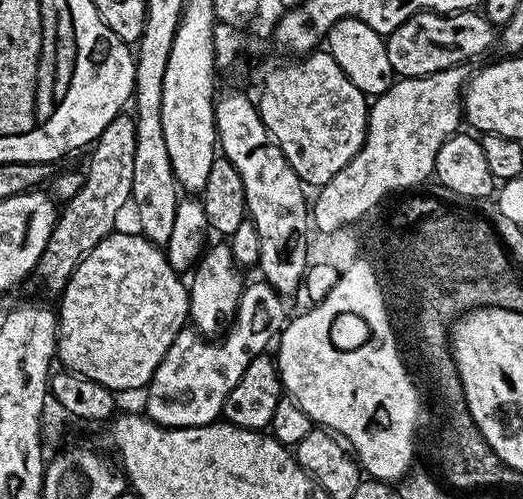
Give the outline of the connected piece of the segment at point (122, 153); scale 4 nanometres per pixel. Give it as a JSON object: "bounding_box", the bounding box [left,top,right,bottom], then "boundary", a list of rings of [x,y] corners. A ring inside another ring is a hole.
{"bounding_box":[35,114,136,294],"boundary":[[[121,114],[102,130],[94,142],[92,157],[88,160],[82,190],[74,198],[63,201],[56,225],[50,234],[50,242],[36,263],[35,275],[44,276],[48,288],[55,294],[63,293],[74,270],[102,238],[106,238],[117,227],[120,211],[129,207],[134,186],[134,146],[136,145],[136,122],[131,115]]]}

